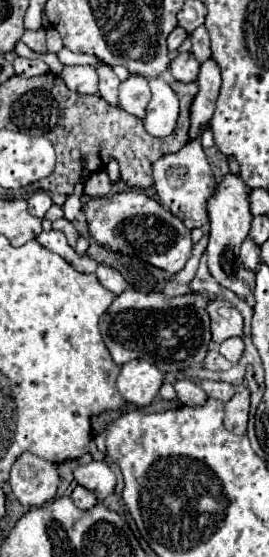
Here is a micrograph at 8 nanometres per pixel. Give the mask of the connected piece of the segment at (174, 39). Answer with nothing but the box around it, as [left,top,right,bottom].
[168,26,188,52]

